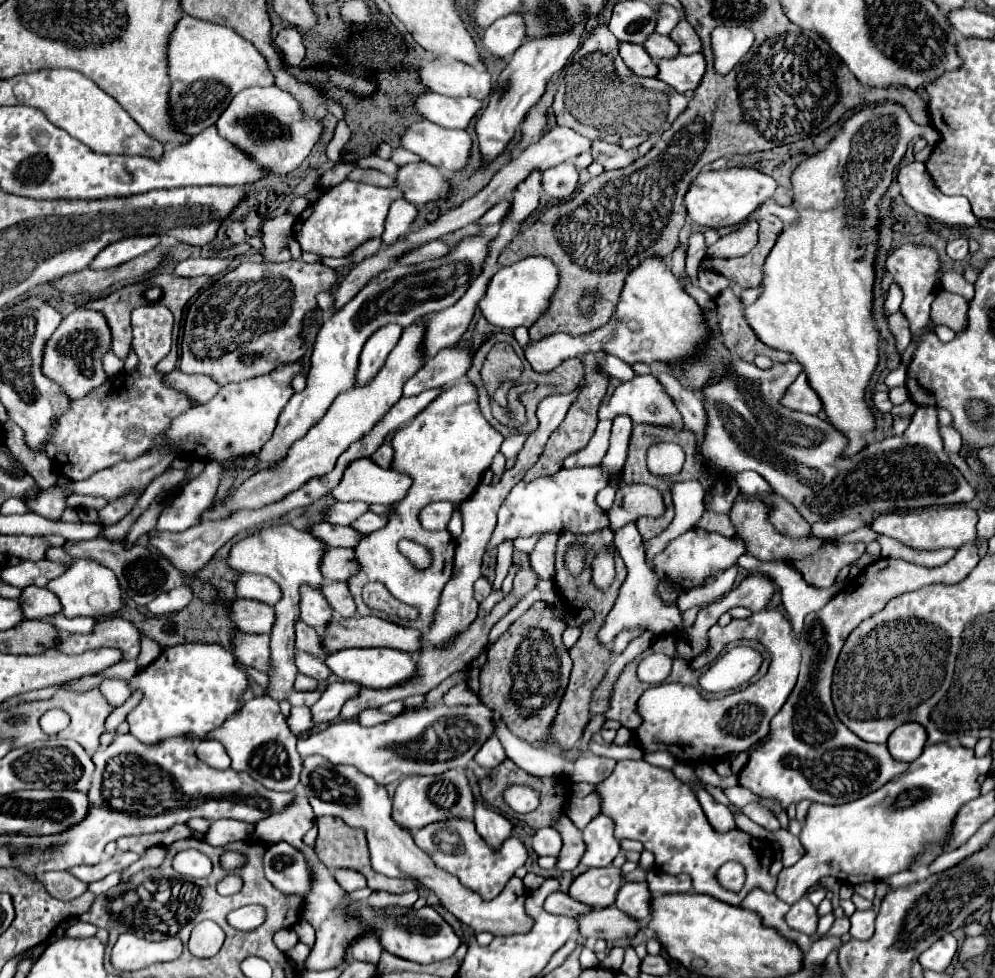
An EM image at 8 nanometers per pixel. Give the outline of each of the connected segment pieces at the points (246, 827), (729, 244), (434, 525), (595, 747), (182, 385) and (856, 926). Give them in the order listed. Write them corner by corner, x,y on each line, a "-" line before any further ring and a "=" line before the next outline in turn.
218,819
212,823
210,831
206,833
206,841
214,847
224,847
230,841
248,839
254,833
254,825
236,821
236,819
=
746,221
732,233
720,237
714,245
706,249
704,257
734,257
734,255
746,255
754,249
758,241
758,223
=
430,503
420,511
420,525
426,531
444,531
452,517
454,505
452,503
=
593,740
589,743
589,749
595,755
613,758
617,761
624,759
638,760
642,759
644,755
644,752
635,745
622,747
617,745
604,746
595,743
=
178,369
166,373
162,379
166,385
176,389
178,393
192,399
196,405
208,403
208,399
212,399
216,395
216,391
220,389
218,383
214,383
214,379
208,379
204,375
186,375
=
854,911
854,915
850,917
850,935
854,939
870,939
874,933
874,919
876,913
874,911

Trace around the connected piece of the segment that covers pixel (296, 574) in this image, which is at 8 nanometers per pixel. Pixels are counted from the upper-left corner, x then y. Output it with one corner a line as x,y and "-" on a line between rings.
288,523
264,527
252,537
244,537
242,541
238,541
230,551
228,563
232,569
266,575
274,579
282,589
282,599
280,603
274,605
278,619
270,637
272,671
270,671
270,687
266,691
266,695
272,695
272,699
276,701
286,699
286,693
288,689
292,689
292,683
296,679
296,667
292,663
292,655
294,655
294,639
296,639
294,625
300,619
300,587
310,585
312,589
320,589
326,583
320,571
320,563
326,551
328,545
324,541
314,537
310,531
300,531

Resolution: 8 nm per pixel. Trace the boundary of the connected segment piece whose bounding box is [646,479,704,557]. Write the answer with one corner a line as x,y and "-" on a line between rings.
696,479
685,480
672,485
672,499
674,499
674,507
676,507
676,517
662,535
658,535
656,539
646,543
646,555
648,557
658,555
666,547
668,541
672,541
676,535
682,535
684,531
692,529
704,513
704,503
702,503
704,487

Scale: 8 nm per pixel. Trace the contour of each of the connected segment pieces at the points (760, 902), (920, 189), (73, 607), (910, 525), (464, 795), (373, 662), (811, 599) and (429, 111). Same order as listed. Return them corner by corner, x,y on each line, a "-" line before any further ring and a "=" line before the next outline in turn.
756,887
752,889
746,899
742,901
742,907
744,909
752,909
756,911
764,925
770,925
770,927
776,927
784,937
796,941
800,945
802,951
808,951
810,949
810,937
808,935
800,935
798,931
792,931
786,923
784,923
784,915
788,911
788,905
784,901
780,901
774,893
766,893
764,889
=
908,163
904,167
898,169
898,185
900,185
900,195
904,197
904,201
918,213
926,215
926,217
934,217
936,221
942,221
942,223
950,223
950,225
966,225
966,227
979,227
979,219
976,219
972,215
972,209
970,209
970,203
966,197
948,197
944,195
936,185
934,181
930,179
930,173
926,171
924,163
=
77,559
64,575
48,583
48,589
60,599
62,613
66,617
78,617
78,615
86,615
94,619
114,617
124,607
122,589
118,585
116,575
92,559
=
931,507
914,510
906,515
886,513
872,521
876,533
898,539
900,543
914,549
942,549
942,547
960,547
962,543
974,541
978,515
970,507
=
450,769
440,775
410,775
400,781
392,797
392,817
400,827
418,831
420,827
452,817
472,819
472,791
464,773
=
344,649
344,651
328,655
324,659
324,663
328,663
330,671
334,675
338,675
340,679
352,681
356,685
370,687
370,689
398,687
398,685
414,679
416,671
418,671
416,661
408,653
400,653
400,651
392,651
392,649
=
740,555
737,564
748,571
760,571
778,583
778,587
782,591
782,603
788,611
788,617
790,617
790,623
792,623
796,635
803,632
806,615
812,611
818,611
848,581
848,579
844,579
828,589
818,589
818,587
808,585
798,575
798,571
794,571
794,567
788,563
762,563
750,555
=
424,93
416,99
416,111
442,127
466,129
482,109
482,101
474,97
446,97
438,93

